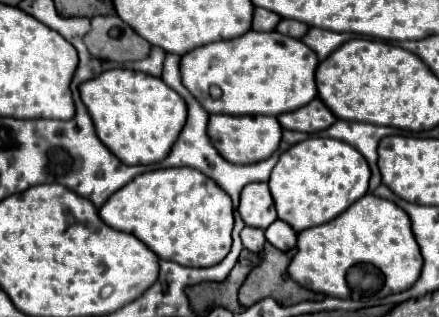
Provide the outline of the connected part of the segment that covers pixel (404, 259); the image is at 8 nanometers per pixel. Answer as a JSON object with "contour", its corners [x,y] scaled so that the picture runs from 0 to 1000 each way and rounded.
{"contour":[[[847,609],[820,621],[806,647],[797,647],[797,659],[788,659],[765,691],[683,729],[674,785],[679,792],[665,811],[656,842],[661,874],[679,899],[706,918],[738,924],[752,937],[774,937],[774,943],[811,943],[811,950],[870,943],[893,924],[925,918],[957,874],[957,849],[961,849],[961,804],[934,716],[934,685],[902,640],[856,621]]]}

